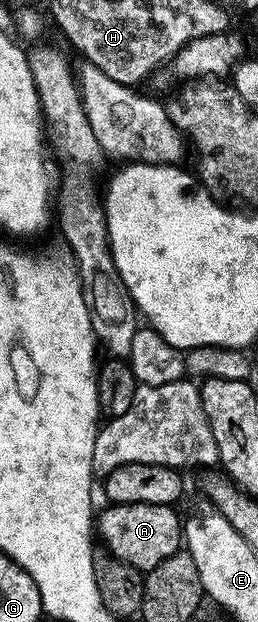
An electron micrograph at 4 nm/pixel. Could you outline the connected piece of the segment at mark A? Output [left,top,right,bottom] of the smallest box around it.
[98,504,182,573]

